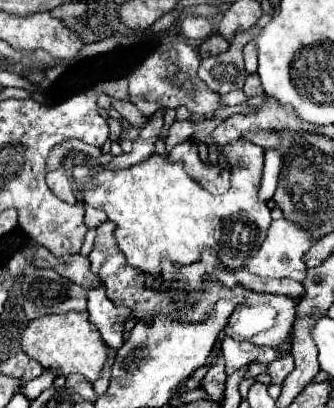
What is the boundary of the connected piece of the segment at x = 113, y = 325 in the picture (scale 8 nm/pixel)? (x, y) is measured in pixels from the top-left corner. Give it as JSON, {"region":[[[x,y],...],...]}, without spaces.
{"region":[[[88,289],[88,315],[90,323],[96,325],[98,333],[102,335],[102,341],[110,349],[118,350],[122,347],[124,339],[124,327],[132,319],[132,309],[114,305],[104,289]]]}

